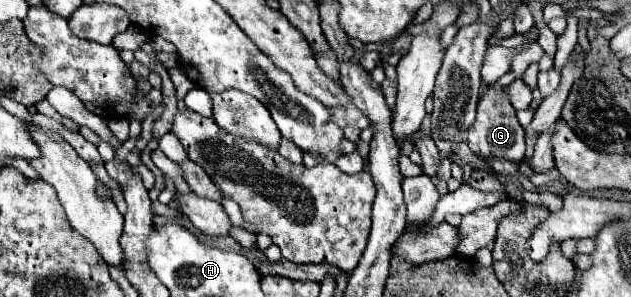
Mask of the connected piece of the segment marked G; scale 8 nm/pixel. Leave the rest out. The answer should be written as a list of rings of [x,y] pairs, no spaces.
[[[487,86],[483,98],[477,104],[477,118],[475,124],[467,130],[467,144],[469,148],[483,158],[503,158],[511,162],[521,162],[525,158],[525,130],[515,118],[515,108],[509,104],[507,92],[503,86]]]

